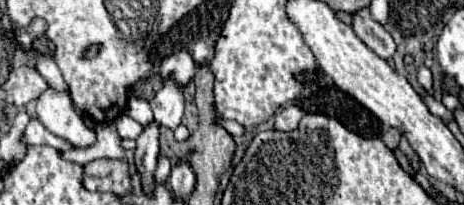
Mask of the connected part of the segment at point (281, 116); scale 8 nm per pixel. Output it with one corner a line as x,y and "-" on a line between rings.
289,105
289,107
285,107
283,111
277,113
275,129
279,129
279,131
293,131
293,129
297,129
297,125
299,125
303,115
305,113
297,105

